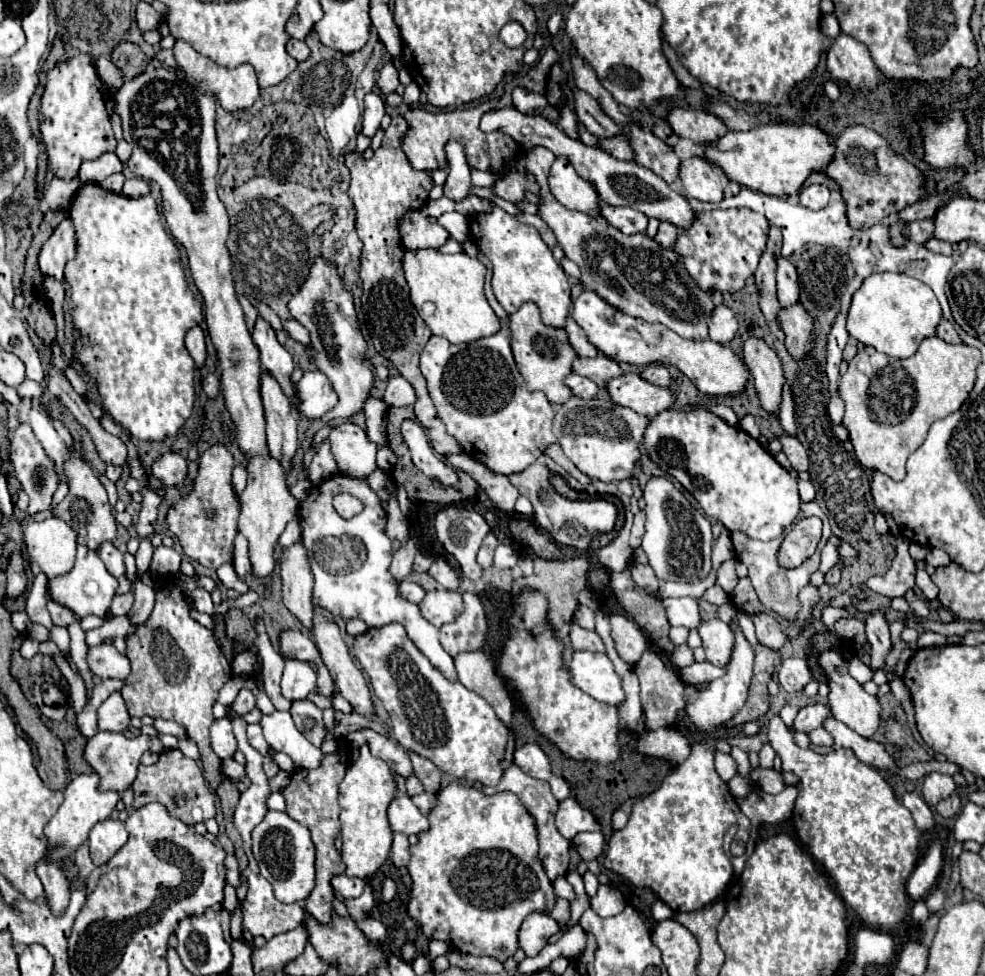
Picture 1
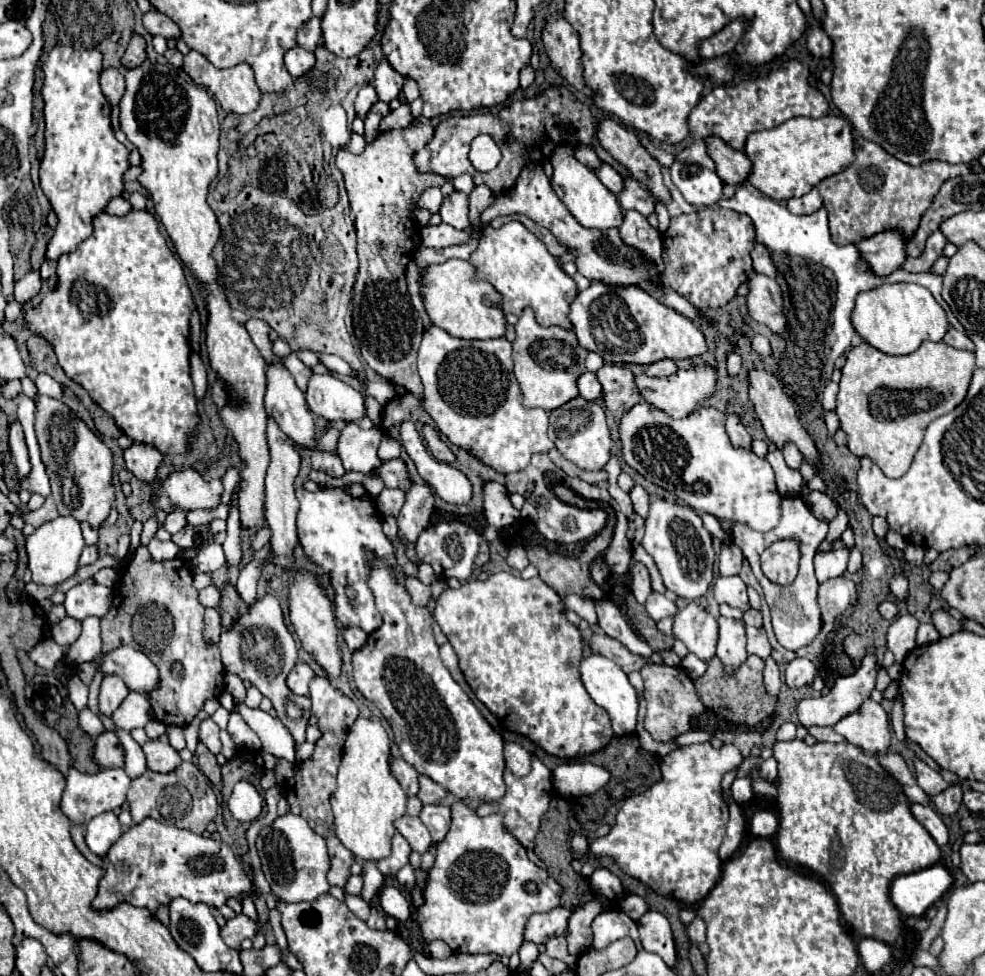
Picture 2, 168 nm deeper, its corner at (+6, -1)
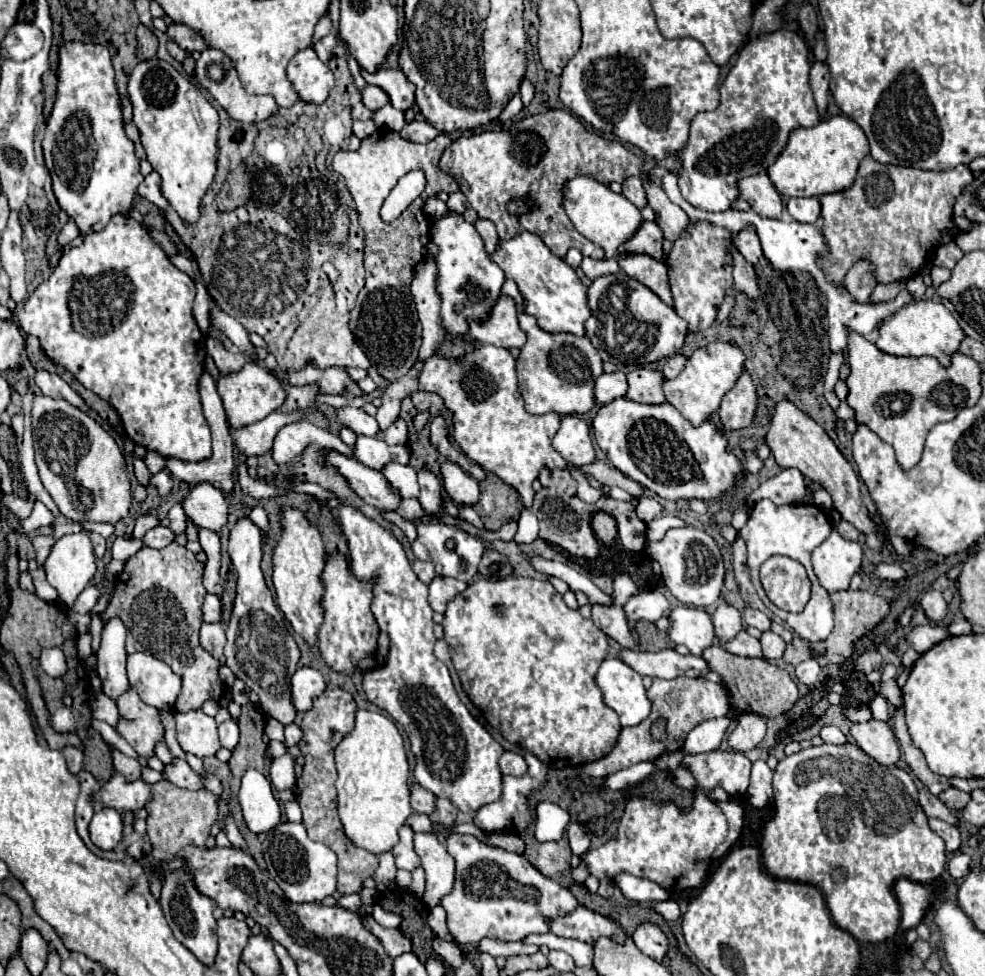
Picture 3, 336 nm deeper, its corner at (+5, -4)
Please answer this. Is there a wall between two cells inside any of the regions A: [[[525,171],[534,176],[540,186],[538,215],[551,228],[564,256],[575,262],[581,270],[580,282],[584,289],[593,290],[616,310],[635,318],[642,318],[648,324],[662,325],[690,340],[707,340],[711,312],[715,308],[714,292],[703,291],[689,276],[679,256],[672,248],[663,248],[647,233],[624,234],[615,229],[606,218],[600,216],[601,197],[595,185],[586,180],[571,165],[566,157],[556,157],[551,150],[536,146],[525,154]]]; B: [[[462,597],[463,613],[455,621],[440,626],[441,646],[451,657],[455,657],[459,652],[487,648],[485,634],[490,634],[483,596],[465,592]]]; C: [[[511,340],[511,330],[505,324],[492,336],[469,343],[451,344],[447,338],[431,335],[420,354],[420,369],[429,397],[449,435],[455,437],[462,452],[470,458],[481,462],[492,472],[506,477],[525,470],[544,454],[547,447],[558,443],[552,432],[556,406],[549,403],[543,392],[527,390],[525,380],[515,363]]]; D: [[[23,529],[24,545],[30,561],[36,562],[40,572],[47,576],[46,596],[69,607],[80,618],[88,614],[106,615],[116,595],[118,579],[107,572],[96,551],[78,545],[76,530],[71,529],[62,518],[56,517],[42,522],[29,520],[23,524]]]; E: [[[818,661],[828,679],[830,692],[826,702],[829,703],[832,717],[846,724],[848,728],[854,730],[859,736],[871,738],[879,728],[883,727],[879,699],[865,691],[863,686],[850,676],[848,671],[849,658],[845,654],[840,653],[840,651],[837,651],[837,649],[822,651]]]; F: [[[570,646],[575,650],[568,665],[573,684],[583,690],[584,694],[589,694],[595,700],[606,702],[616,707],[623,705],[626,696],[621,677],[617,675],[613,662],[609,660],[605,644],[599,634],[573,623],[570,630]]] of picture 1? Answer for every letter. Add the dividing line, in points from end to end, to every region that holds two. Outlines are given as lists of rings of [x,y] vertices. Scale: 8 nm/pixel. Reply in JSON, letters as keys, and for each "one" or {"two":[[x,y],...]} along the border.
{"A":{"two":[[556,157],[549,168],[549,191],[569,209],[599,216]]},"B":"one","C":"one","D":{"two":[[77,544],[74,564],[64,574],[55,577],[47,586]]},"E":"one","F":{"two":[[575,651],[588,650],[605,653]]}}

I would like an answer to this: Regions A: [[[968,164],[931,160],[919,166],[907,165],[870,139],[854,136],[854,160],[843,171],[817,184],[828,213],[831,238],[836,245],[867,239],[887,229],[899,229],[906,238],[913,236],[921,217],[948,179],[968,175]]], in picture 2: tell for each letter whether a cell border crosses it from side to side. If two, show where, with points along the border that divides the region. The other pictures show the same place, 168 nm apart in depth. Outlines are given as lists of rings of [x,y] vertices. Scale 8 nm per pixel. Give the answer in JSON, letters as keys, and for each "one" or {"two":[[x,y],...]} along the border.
{"A":"one"}

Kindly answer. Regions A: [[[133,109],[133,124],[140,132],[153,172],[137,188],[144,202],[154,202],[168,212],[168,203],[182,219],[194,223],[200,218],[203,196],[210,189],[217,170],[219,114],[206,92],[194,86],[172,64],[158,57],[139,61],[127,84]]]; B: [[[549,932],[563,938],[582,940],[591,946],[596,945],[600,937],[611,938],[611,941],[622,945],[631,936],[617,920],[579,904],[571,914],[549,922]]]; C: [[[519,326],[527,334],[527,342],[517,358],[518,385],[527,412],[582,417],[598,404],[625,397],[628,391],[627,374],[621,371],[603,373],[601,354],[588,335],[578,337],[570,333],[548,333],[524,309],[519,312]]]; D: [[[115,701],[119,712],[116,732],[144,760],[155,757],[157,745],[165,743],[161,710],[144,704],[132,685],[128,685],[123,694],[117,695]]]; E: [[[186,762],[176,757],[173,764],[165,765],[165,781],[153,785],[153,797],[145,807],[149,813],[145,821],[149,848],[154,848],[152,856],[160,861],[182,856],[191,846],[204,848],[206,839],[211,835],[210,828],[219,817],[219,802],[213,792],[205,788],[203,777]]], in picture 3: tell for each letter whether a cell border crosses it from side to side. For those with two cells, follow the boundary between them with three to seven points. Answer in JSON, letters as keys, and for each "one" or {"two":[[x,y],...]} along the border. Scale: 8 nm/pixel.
{"A":{"two":[[153,171],[156,172],[161,180],[160,191],[168,202]]},"B":"one","C":{"two":[[603,373],[594,382],[594,397],[598,403]]},"D":"one","E":{"two":[[165,781],[171,781],[185,789],[194,790],[204,787]]}}

